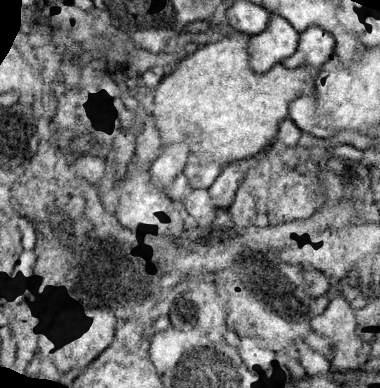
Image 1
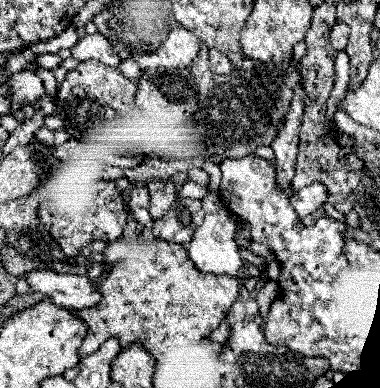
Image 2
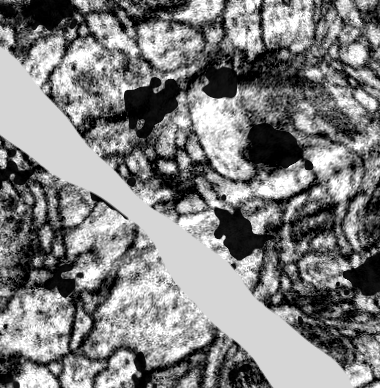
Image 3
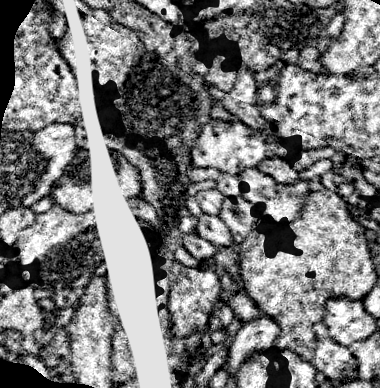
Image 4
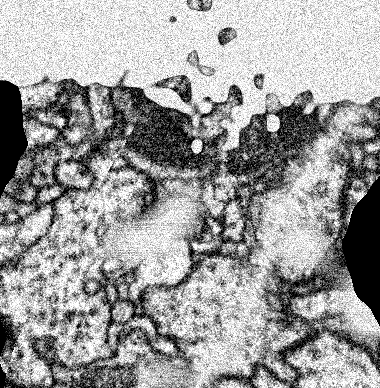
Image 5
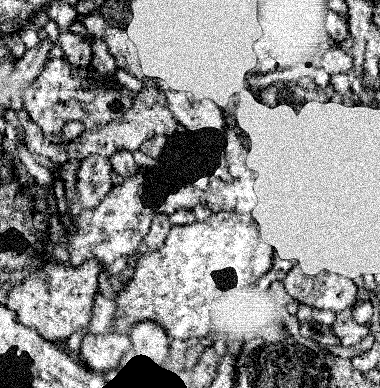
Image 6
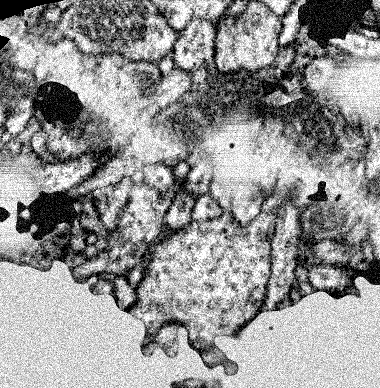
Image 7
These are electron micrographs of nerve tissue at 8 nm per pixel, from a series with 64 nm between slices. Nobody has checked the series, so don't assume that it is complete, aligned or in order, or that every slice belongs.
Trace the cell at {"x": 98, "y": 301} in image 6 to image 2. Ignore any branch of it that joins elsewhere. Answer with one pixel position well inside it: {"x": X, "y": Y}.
{"x": 71, "y": 292}

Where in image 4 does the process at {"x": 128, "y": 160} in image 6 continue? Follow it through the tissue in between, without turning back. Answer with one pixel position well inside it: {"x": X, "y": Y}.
{"x": 201, "y": 248}

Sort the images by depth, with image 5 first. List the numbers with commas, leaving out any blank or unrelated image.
5, 2, 4, 1, 7, 3, 6

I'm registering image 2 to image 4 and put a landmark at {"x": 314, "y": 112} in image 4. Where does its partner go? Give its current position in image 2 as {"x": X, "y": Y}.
{"x": 311, "y": 273}

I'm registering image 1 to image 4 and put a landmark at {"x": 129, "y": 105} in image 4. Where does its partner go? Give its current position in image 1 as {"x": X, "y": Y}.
{"x": 120, "y": 297}

